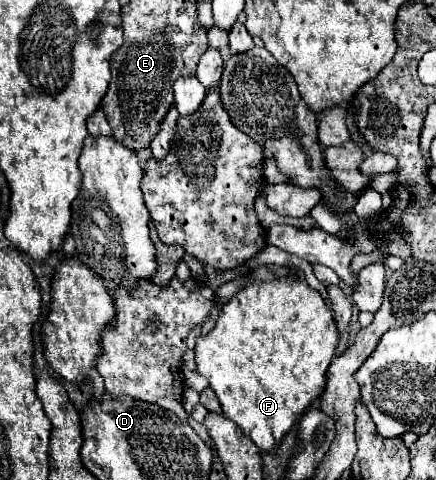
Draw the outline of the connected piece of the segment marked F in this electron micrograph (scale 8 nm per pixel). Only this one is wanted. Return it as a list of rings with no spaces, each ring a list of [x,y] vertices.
[[[274,279],[254,281],[240,289],[230,303],[224,305],[214,329],[206,337],[196,339],[196,369],[210,381],[222,413],[232,419],[246,437],[250,437],[258,449],[274,451],[300,415],[318,403],[326,389],[326,371],[336,357],[338,327],[332,311],[322,295],[308,287],[306,281]]]

